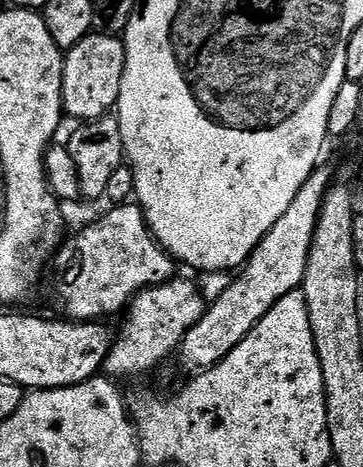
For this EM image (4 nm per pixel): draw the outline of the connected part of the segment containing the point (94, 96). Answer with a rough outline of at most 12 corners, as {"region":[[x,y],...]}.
{"region":[[91,31],[65,53],[74,122],[117,109],[126,42]]}

